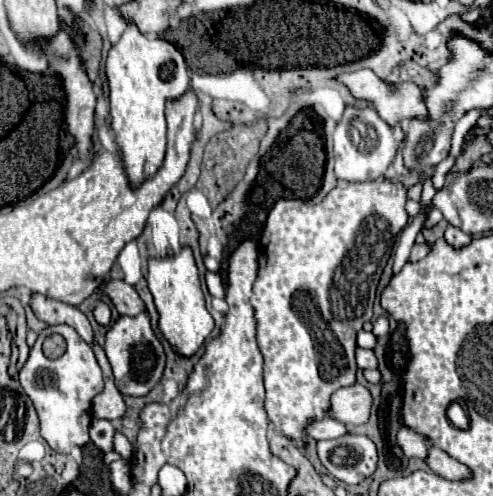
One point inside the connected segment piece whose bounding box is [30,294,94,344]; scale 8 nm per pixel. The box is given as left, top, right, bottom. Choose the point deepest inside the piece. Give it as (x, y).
(50, 311)

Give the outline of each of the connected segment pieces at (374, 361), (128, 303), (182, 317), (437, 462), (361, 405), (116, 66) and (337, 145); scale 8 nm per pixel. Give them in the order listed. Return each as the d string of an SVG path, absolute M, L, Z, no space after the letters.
M358 348L356 350L356 362L358 362L358 368L362 368L362 370L366 370L366 368L378 368L378 358L376 358L374 350Z
M100 280L98 292L100 296L108 296L120 314L136 316L144 310L144 302L138 292L124 280Z
M182 248L182 252L174 258L164 258L164 260L150 258L146 280L158 310L158 330L162 338L170 344L176 356L180 358L194 356L198 348L204 344L206 336L210 336L214 328L214 318L206 308L198 268L194 264L190 248Z
M430 448L430 454L426 458L426 464L442 478L446 480L468 480L472 478L472 472L468 466L460 464L458 460L454 460L452 456L448 456L444 450L440 448Z
M354 384L332 394L332 418L344 424L364 424L370 418L372 394L366 386Z
M128 24L120 40L110 48L106 60L106 76L110 84L110 118L112 128L116 132L116 144L120 146L122 160L130 182L142 184L146 178L154 176L156 170L162 166L164 152L166 152L166 116L164 106L168 98L180 96L190 86L190 68L182 56L182 52L162 38L148 38L142 34L136 24Z
M346 106L342 120L334 130L334 172L338 180L360 182L376 180L384 176L392 158L396 156L394 130L386 120L380 120L378 112L368 106Z

